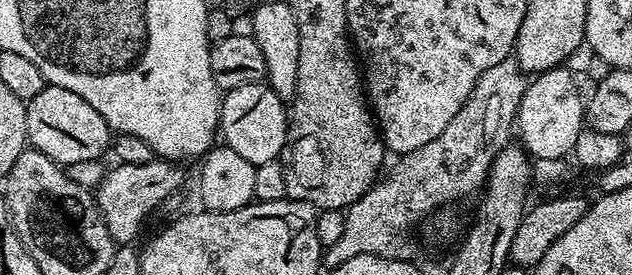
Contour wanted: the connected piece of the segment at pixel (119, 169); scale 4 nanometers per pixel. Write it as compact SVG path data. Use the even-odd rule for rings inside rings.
M153 160L146 164L130 164L120 162L105 173L104 179L94 191L94 197L102 216L106 220L106 228L110 228L110 236L117 244L132 244L137 240L136 233L140 225L179 188L184 182L184 174L179 165L167 160Z

